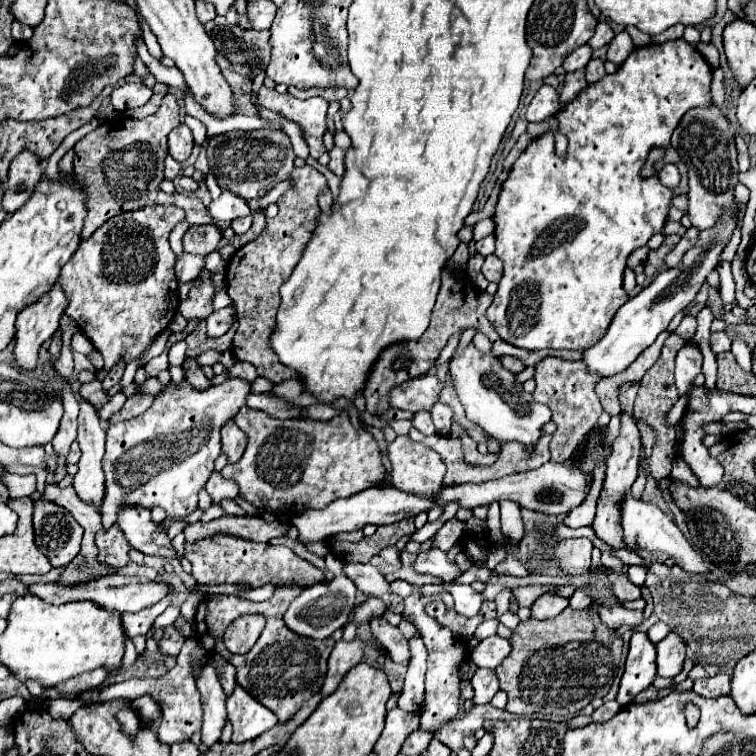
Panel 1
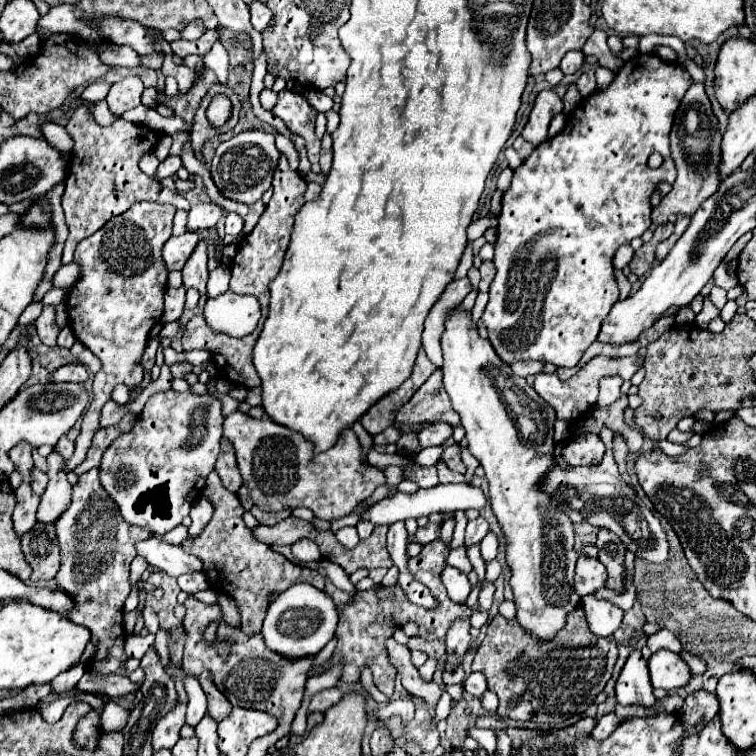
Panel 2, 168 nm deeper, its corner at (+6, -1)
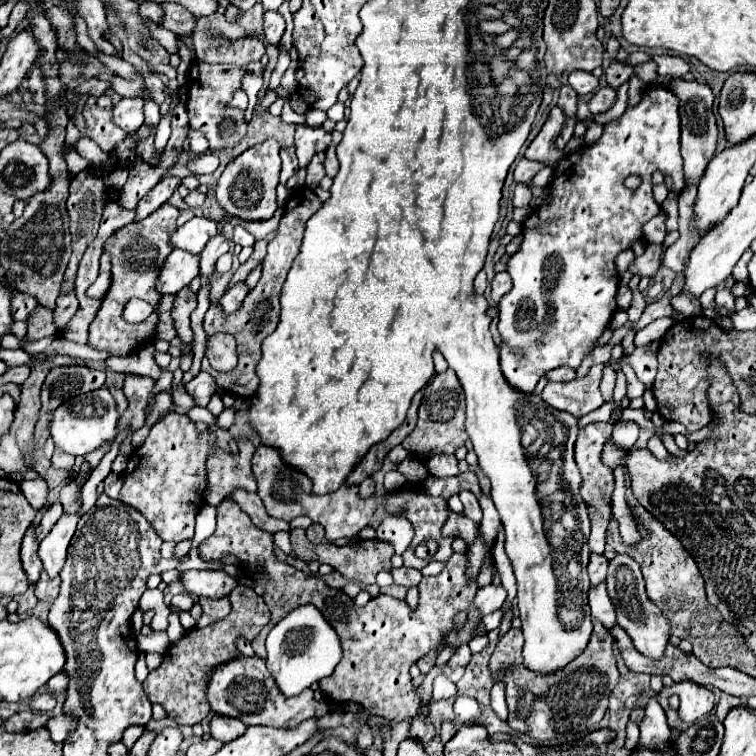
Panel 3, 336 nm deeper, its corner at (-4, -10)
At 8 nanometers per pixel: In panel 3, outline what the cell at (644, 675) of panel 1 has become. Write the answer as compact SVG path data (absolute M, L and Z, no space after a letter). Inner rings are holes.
M651 698L649 704L645 706L645 718L641 720L639 730L641 730L641 738L637 744L639 748L661 752L665 746L671 744L671 730L667 726L665 712L659 706L657 698Z

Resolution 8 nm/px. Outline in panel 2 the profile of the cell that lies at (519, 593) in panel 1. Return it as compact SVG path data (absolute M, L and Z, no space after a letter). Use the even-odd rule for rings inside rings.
M579 557L577 559L573 589L581 597L595 593L597 589L605 587L605 581L607 581L607 571L599 559L591 559L591 557Z

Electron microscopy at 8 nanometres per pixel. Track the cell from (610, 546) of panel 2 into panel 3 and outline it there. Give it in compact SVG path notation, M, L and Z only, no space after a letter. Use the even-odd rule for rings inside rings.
M625 554L615 556L609 562L605 584L607 584L607 592L611 596L611 602L615 606L615 612L617 612L617 624L631 636L635 650L651 660L661 660L665 656L665 648L669 644L671 626L669 626L667 616L647 598L639 564L631 556L625 556Z

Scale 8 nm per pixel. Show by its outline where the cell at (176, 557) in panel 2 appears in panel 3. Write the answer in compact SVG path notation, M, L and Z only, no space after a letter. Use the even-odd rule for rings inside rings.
M189 570L183 572L181 582L185 592L195 596L207 596L211 600L227 598L231 590L237 586L237 580L221 570L203 570L203 572Z

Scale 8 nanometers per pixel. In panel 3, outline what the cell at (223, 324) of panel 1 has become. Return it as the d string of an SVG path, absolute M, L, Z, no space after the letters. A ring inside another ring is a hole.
M237 282L231 288L227 288L227 292L223 294L223 298L219 300L219 304L223 306L223 312L231 314L231 312L239 310L239 306L241 306L243 298L247 296L247 292L249 292L249 288L247 288L245 282Z

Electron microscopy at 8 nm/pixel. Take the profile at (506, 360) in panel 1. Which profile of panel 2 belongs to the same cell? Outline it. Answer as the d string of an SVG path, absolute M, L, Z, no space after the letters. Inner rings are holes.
M513 361L509 367L513 369L515 375L527 377L527 375L537 375L543 369L543 363L541 361Z

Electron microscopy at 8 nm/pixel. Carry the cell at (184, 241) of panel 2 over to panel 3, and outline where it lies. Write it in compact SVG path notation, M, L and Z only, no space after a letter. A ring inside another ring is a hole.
M173 250L159 270L155 290L159 294L177 294L195 276L199 276L199 256L187 254L183 250Z

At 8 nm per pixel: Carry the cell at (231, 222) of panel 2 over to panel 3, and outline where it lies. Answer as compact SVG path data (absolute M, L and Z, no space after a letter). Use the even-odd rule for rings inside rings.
M237 224L235 226L235 232L233 232L233 242L239 244L239 246L253 246L255 244L255 238L241 224Z

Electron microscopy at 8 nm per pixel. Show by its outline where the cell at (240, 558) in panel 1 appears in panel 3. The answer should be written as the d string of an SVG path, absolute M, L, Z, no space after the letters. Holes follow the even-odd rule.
M225 498L217 510L217 528L215 532L199 544L199 556L201 560L213 560L221 558L223 554L233 554L239 558L239 562L247 568L245 572L267 590L265 604L271 610L271 622L261 630L261 634L253 642L253 650L259 658L265 658L265 638L269 630L279 622L283 616L287 616L291 610L303 604L313 604L317 610L323 612L325 620L333 626L333 630L339 634L343 658L337 664L335 672L329 678L323 678L319 682L319 688L325 692L327 700L333 700L335 704L347 704L357 702L365 710L383 716L385 720L411 720L409 738L421 742L423 746L429 744L435 738L433 724L421 716L419 706L419 694L413 690L409 668L419 658L423 658L429 650L437 648L441 644L443 630L453 628L447 642L455 644L459 648L461 644L467 644L481 622L479 612L473 606L473 598L478 590L478 584L474 580L465 578L467 558L463 554L453 554L449 562L445 564L443 572L439 576L423 578L419 584L419 606L415 612L409 610L405 600L389 598L385 594L379 594L377 598L371 598L363 608L355 606L353 600L347 594L339 594L339 590L329 588L321 578L307 576L301 570L279 562L273 554L273 536L253 526L251 518L239 506ZM471 594L471 598L467 598ZM457 612L469 612L469 622L463 630L455 630L455 614Z

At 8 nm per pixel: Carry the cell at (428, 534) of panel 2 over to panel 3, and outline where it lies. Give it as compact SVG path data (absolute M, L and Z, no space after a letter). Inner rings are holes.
M415 484L415 486L403 486L403 488L399 488L399 490L387 492L387 494L385 494L385 510L387 510L391 516L403 516L403 518L407 518L407 520L411 522L413 530L415 530L415 536L413 536L411 544L409 544L407 550L403 552L403 566L405 566L405 568L417 568L417 570L421 570L421 568L425 568L431 560L435 560L435 562L447 562L447 560L451 558L451 554L453 554L453 550L451 550L453 538L441 534L441 528L443 528L443 524L445 524L445 520L447 520L447 516L449 516L447 500L429 496L423 486ZM425 538L435 538L437 544L439 544L439 550L437 550L437 554L435 554L431 560L419 560L419 558L415 556L415 546L417 546L419 542L423 542Z

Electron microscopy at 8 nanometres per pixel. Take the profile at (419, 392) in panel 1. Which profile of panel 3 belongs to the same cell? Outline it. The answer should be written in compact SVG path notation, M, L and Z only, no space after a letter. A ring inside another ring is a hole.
M449 368L443 374L435 374L433 380L423 390L423 400L419 406L419 420L415 430L405 438L403 448L419 458L429 458L435 454L455 454L467 440L465 432L465 396L457 374Z

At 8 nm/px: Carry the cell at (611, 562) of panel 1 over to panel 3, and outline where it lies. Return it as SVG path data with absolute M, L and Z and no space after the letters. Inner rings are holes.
M593 422L579 430L577 442L575 442L575 462L581 470L583 484L581 484L581 496L589 504L589 516L591 516L591 536L589 536L589 548L595 554L603 554L605 540L607 540L607 524L611 520L611 494L613 494L613 472L611 468L603 466L601 462L601 450L603 442L611 436L613 424L611 422Z

